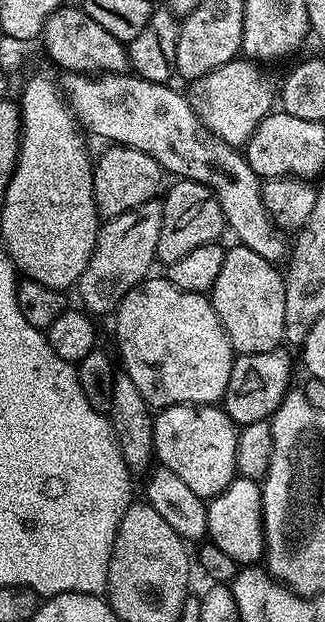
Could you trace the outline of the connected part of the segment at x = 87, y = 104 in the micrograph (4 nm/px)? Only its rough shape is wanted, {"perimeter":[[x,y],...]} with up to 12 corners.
{"perimeter":[[64,72],[85,133],[209,185],[239,243],[286,248],[239,147],[206,135],[183,91]]}

